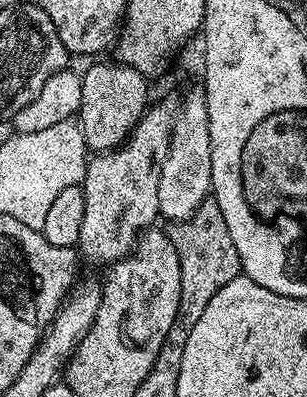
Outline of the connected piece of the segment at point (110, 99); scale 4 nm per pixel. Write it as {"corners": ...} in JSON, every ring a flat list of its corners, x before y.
{"corners":[[119,62,112,64,92,64,82,72,82,102,78,113,78,123,84,140,93,153,111,152,127,141,134,126,144,117,149,107,149,77,138,70]]}

